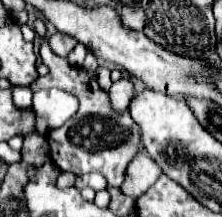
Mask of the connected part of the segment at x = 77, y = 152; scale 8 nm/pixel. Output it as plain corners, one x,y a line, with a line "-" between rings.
35,19
33,25
35,25
35,33
39,37
43,37
39,53
41,53
43,63
49,63
49,75
37,77
35,83
31,85
31,89
39,91
39,89
57,87
57,89
63,89
79,99
79,111
65,123
63,129
51,131
51,159
55,161
55,165
61,171
75,173
77,177
91,173
91,171
99,171
107,177
109,185
119,187
125,181
127,165
141,151
141,127
131,119
129,111
117,113
111,107
109,93
99,87
95,77
91,77
85,69
69,65
67,59
55,55
49,49
49,43
45,39
47,27
45,27
43,19

